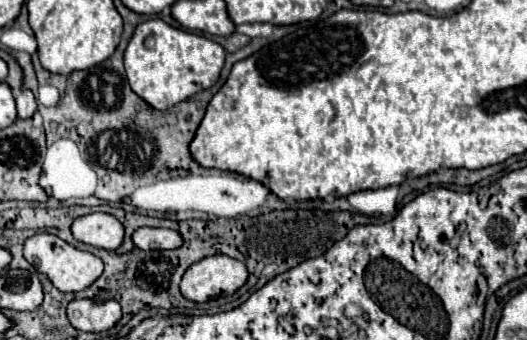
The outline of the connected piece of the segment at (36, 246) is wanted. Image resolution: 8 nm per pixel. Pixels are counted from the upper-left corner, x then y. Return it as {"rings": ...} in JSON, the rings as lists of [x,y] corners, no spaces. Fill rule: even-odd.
{"rings":[[[36,233],[34,237],[30,237],[24,243],[24,257],[30,265],[34,265],[42,275],[46,275],[52,285],[64,293],[78,293],[88,289],[104,271],[104,263],[102,259],[98,259],[96,255],[76,249],[74,245],[68,245],[66,241],[62,241],[56,235],[50,233]]]}

